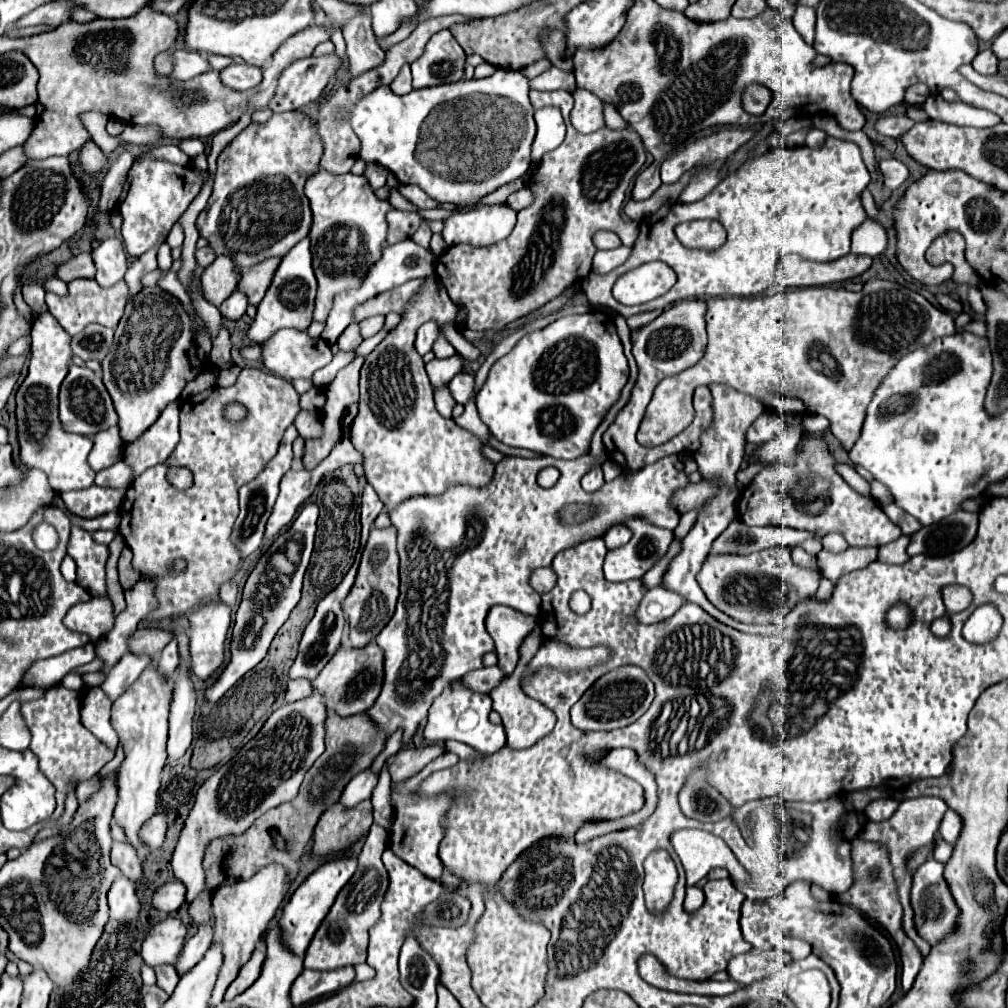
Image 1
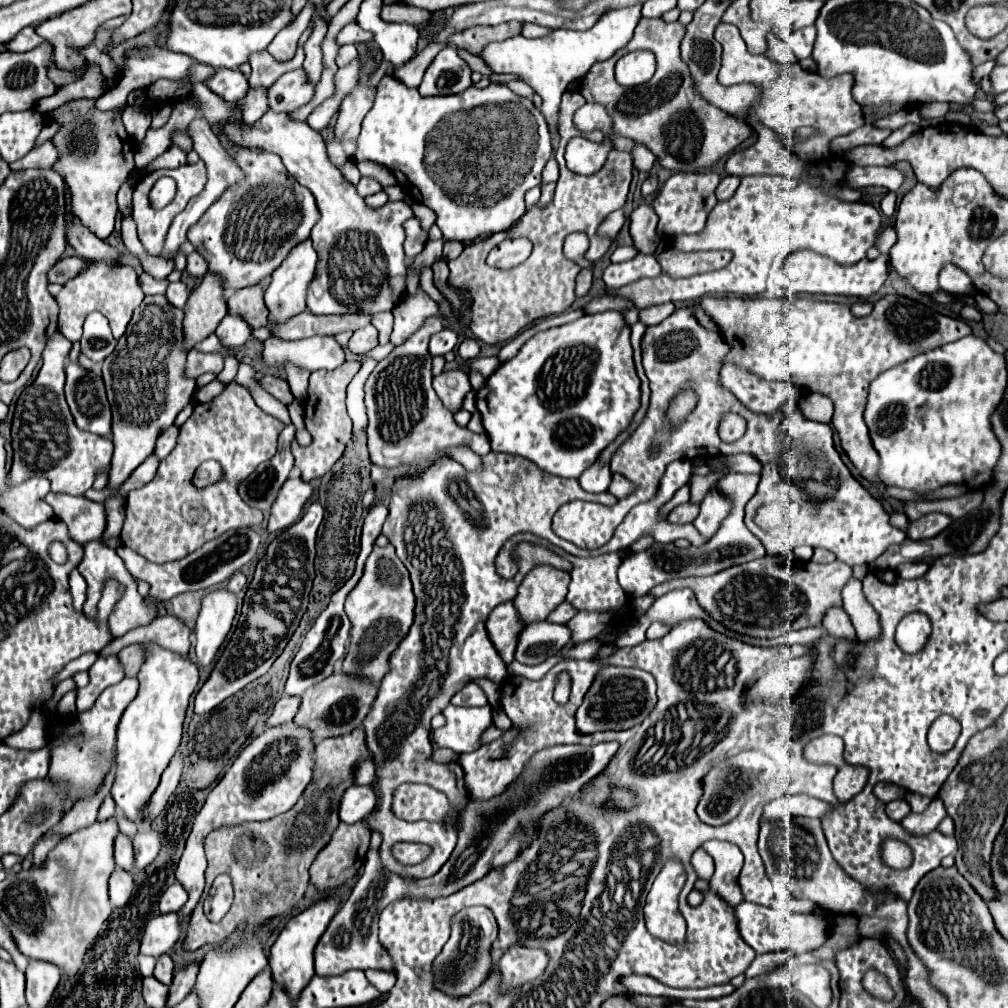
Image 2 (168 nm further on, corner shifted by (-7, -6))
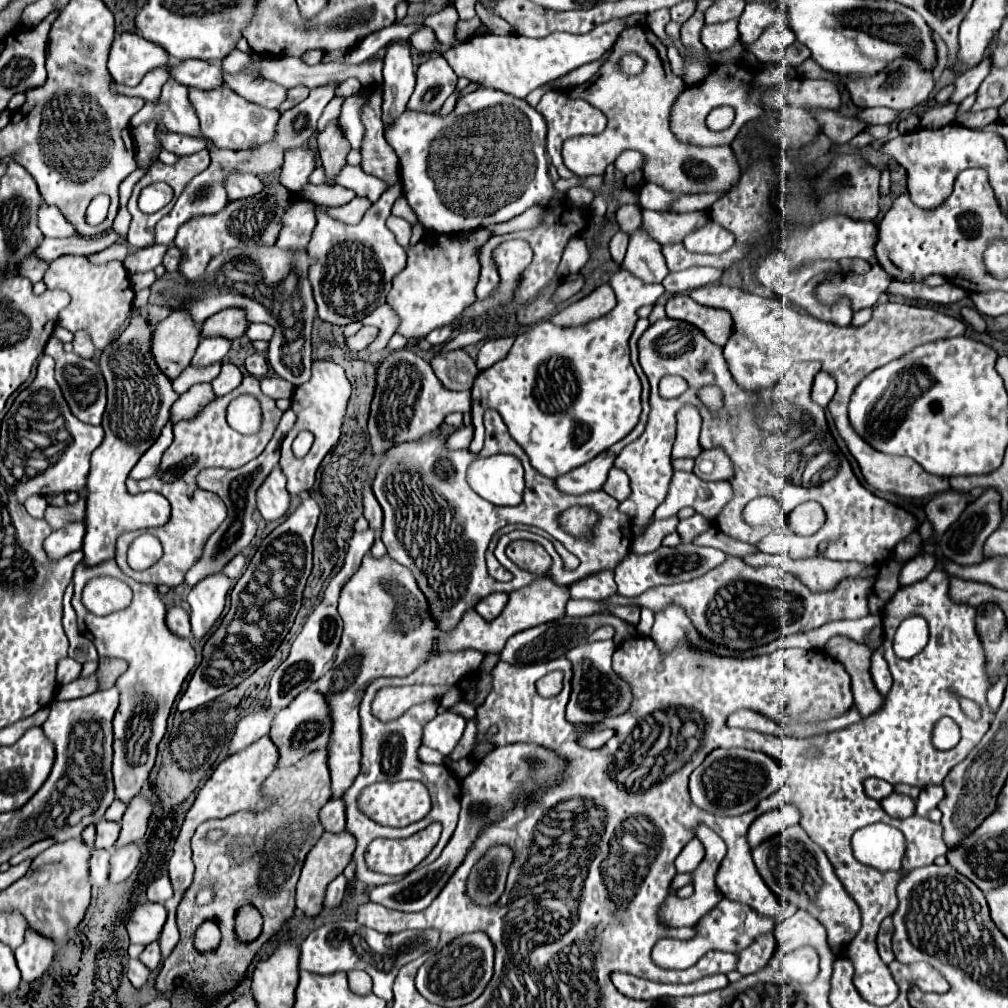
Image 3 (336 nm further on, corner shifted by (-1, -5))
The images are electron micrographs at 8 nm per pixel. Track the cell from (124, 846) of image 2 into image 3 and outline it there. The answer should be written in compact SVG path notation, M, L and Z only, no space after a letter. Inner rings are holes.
M106 819L98 821L96 823L96 847L112 851L114 843L118 839L118 833L120 833L120 823L106 821Z

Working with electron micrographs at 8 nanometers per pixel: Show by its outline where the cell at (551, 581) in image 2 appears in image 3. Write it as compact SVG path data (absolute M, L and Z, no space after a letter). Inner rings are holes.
M512 541L506 549L506 555L518 567L538 573L540 579L536 579L528 587L510 593L506 609L496 619L484 621L474 609L470 609L470 613L466 613L452 631L440 631L436 619L432 619L430 615L430 605L426 603L426 597L422 595L414 575L406 567L394 563L394 559L388 555L382 559L366 555L362 559L360 569L350 577L350 583L346 583L346 587L342 587L340 591L338 613L344 621L344 633L338 645L338 657L332 669L318 679L318 691L326 695L330 703L330 719L334 719L328 743L332 797L342 797L342 793L352 785L352 781L360 773L358 705L366 685L372 679L410 675L422 663L426 663L426 659L442 651L476 649L484 655L500 653L508 637L512 637L514 633L564 617L570 591L568 587L560 587L552 583L548 577L544 577L552 561L544 547L532 541Z

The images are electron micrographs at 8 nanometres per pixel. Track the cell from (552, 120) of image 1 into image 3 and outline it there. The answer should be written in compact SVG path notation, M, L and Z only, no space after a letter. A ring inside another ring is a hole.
M612 19L594 27L586 35L572 33L552 33L542 39L528 39L522 35L506 35L498 37L492 33L474 35L472 39L454 45L442 57L446 57L448 65L454 69L458 77L466 77L470 83L478 83L480 87L490 87L514 97L526 97L532 89L550 83L568 71L578 69L584 63L600 59L624 31L620 19Z

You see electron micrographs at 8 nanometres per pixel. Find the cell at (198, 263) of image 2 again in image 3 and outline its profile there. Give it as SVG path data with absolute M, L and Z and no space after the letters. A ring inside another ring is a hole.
M170 245L168 247L168 251L166 251L166 255L164 255L164 259L162 259L162 265L166 267L166 271L178 271L178 265L180 265L180 251L178 251L178 247L174 247L174 245Z

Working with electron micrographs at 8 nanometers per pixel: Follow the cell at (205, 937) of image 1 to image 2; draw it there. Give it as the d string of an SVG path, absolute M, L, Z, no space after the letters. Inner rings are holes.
M192 962L192 964L184 966L182 970L178 970L174 974L174 982L170 984L170 994L168 994L168 1004L166 1006L174 1006L188 996L188 992L196 984L198 970L200 970L200 962Z

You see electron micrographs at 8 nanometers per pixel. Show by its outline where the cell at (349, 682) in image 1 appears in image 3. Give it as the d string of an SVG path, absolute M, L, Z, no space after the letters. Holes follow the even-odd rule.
M308 687L288 707L280 709L274 715L272 729L270 729L268 735L270 735L270 739L274 741L274 745L278 747L278 753L280 753L278 767L290 767L298 759L308 755L310 751L326 747L328 739L330 739L330 731L332 731L332 721L328 717L328 703L326 703L324 695L320 695L316 691L316 687Z

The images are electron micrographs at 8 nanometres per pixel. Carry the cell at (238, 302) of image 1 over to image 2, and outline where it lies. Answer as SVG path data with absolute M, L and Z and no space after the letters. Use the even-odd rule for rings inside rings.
M226 314L216 328L216 336L220 338L222 346L228 346L228 348L242 346L250 334L252 334L252 328L248 328L248 322L244 322L244 318L236 314Z

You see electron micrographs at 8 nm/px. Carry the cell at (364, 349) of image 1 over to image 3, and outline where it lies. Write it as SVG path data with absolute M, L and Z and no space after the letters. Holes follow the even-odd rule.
M484 227L462 239L426 231L416 245L408 247L408 263L398 275L394 275L392 289L386 297L388 305L400 317L400 335L408 339L422 339L432 329L438 329L460 317L460 313L476 301L474 289L480 275L478 251L490 237L492 231Z

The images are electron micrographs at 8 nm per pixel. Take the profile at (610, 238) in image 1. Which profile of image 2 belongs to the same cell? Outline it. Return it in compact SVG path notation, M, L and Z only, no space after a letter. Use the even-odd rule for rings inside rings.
M618 246L614 252L612 252L612 262L624 262L624 260L630 260L634 258L638 252L634 246Z

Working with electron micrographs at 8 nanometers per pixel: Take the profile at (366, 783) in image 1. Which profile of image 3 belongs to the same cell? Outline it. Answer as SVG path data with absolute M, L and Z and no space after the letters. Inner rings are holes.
M330 799L322 807L322 813L318 817L322 819L322 827L326 827L328 833L340 833L346 825L346 813L344 813L342 799Z

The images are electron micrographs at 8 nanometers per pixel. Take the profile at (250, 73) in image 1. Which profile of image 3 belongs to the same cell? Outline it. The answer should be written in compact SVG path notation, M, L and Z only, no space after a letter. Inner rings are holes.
M186 59L170 67L170 77L186 87L212 89L222 85L222 67L202 59Z

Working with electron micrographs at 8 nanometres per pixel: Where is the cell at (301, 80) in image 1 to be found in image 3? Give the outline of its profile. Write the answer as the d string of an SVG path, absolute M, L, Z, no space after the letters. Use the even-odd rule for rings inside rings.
M222 73L222 81L230 91L240 95L242 99L268 109L276 109L286 99L284 87L272 81L254 77L250 73Z

